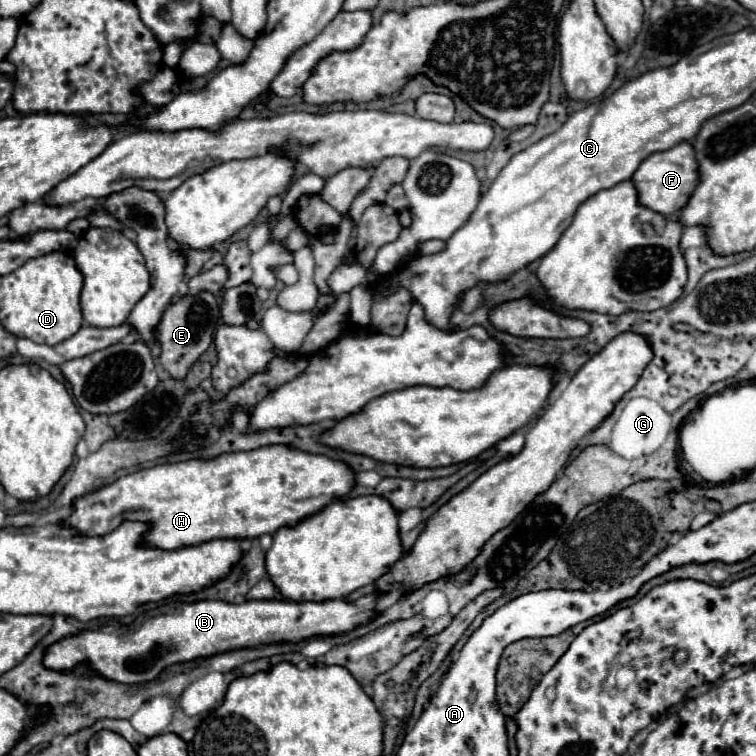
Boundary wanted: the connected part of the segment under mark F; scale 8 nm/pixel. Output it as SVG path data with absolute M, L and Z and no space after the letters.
M680 143L668 151L652 153L648 159L640 163L636 173L632 175L632 183L638 193L638 203L642 207L648 207L664 217L674 217L688 201L690 193L694 191L694 185L698 183L698 163L694 159L694 149L690 143Z

